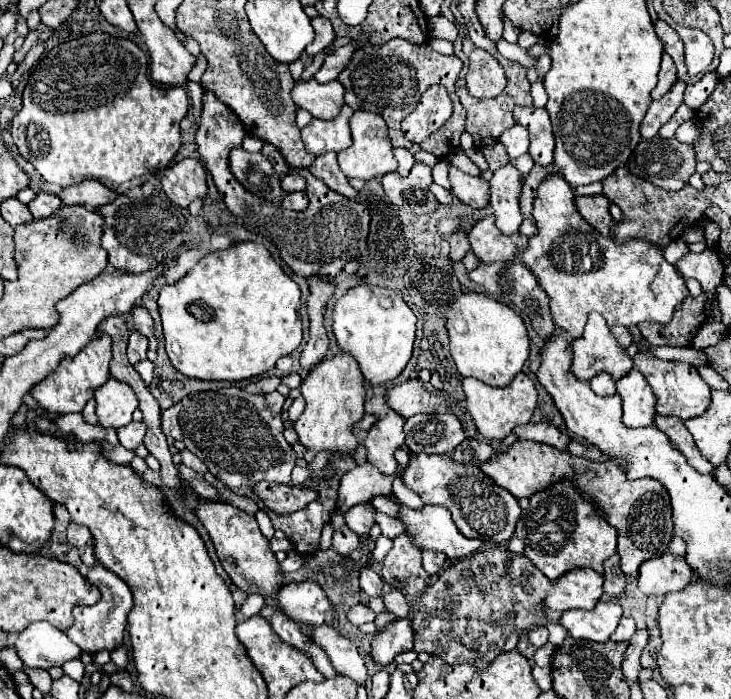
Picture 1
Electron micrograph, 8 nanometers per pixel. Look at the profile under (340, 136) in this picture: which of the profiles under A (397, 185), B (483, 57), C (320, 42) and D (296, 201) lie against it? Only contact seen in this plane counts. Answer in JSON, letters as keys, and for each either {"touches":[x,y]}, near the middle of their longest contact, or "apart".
{"A":"apart","B":"apart","C":"apart","D":"apart"}

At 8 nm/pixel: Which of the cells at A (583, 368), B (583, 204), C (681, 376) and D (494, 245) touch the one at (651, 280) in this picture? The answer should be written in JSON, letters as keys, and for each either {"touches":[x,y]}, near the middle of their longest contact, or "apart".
{"A":{"touches":[587,320]},"B":{"touches":[588,222]},"C":"apart","D":{"touches":[520,247]}}

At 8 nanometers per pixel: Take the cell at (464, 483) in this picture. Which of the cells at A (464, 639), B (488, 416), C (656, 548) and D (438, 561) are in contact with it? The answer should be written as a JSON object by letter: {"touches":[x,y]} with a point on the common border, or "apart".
{"A":{"touches":[496,544]},"B":"apart","C":{"touches":[496,483]},"D":"apart"}

